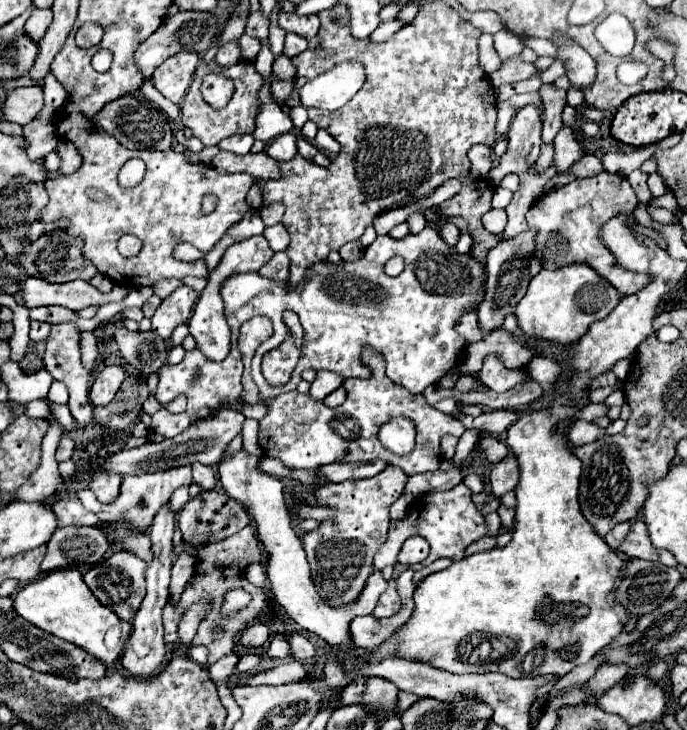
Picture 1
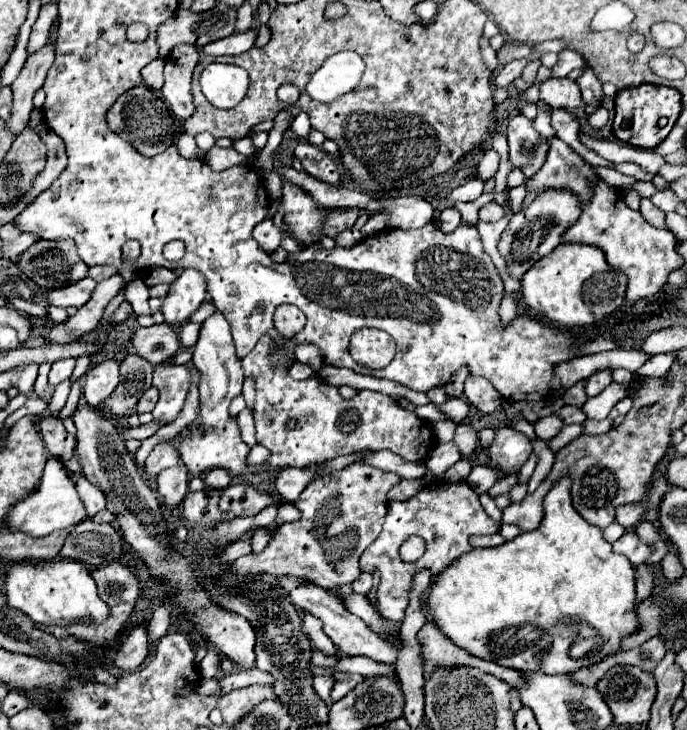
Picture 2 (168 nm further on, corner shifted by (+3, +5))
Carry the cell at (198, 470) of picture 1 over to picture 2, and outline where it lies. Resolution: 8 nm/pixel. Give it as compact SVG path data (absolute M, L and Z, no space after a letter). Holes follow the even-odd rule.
M209 470L203 474L203 482L209 486L209 488L225 488L233 482L231 474L227 470Z

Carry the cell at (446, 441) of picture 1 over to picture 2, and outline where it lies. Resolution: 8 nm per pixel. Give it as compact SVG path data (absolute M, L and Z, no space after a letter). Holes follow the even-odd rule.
M459 424L453 436L453 442L457 444L457 448L461 450L461 454L471 454L477 448L477 432L471 426Z

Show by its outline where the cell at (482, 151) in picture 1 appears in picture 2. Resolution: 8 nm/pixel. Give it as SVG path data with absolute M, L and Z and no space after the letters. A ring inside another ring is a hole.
M375 212L375 214L369 218L369 222L361 228L361 232L363 232L365 236L373 236L373 234L381 232L381 230L385 228L385 222L389 220L387 216L389 216L389 212Z

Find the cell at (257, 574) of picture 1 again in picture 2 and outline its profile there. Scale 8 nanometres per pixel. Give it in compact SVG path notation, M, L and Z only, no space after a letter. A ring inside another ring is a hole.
M257 528L257 530L255 530L255 534L253 534L253 538L251 538L253 554L263 552L263 548L269 544L269 540L271 540L271 536L269 536L269 534L265 534L265 528Z

